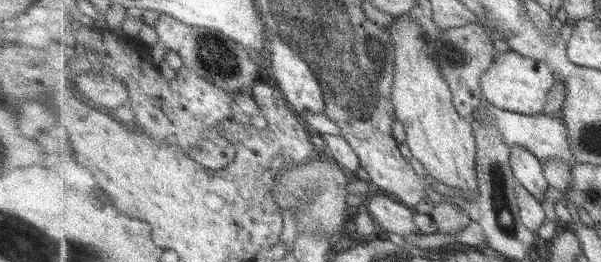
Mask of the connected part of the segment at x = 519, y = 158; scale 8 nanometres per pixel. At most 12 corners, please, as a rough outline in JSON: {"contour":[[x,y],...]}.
{"contour":[[513,146],[510,157],[518,184],[537,200],[551,186],[535,153]]}

